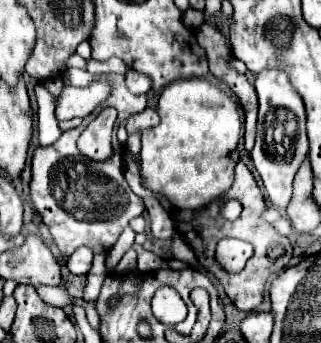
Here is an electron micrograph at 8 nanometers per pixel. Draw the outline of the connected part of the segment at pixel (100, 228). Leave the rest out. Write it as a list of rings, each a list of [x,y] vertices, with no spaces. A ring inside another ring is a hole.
[[[102,75],[102,79],[112,83],[112,93],[110,93],[108,101],[86,116],[80,127],[62,133],[62,139],[58,139],[52,147],[38,147],[32,157],[30,195],[32,195],[36,211],[42,215],[46,227],[50,229],[50,233],[56,241],[56,247],[60,249],[60,253],[64,257],[70,257],[74,253],[74,249],[80,245],[90,247],[94,253],[108,255],[108,251],[116,243],[118,235],[128,225],[128,221],[134,219],[136,215],[144,213],[142,199],[134,197],[132,191],[128,191],[130,187],[122,173],[124,147],[118,141],[117,129],[130,115],[144,111],[148,99],[146,99],[146,95],[130,93],[126,87],[124,75]],[[109,106],[118,111],[118,118],[113,130],[112,155],[106,161],[92,161],[88,157],[82,157],[76,147],[80,133],[103,108]]]

